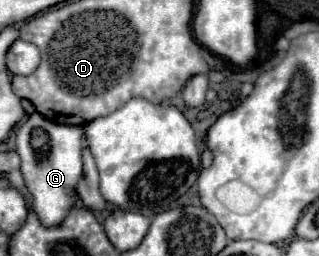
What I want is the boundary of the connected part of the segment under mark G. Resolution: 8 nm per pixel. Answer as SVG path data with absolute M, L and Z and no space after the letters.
M32 113L16 135L16 151L22 159L20 171L32 195L34 213L44 227L58 227L72 207L76 207L78 199L78 181L82 179L82 127L56 125L40 117L40 113Z

